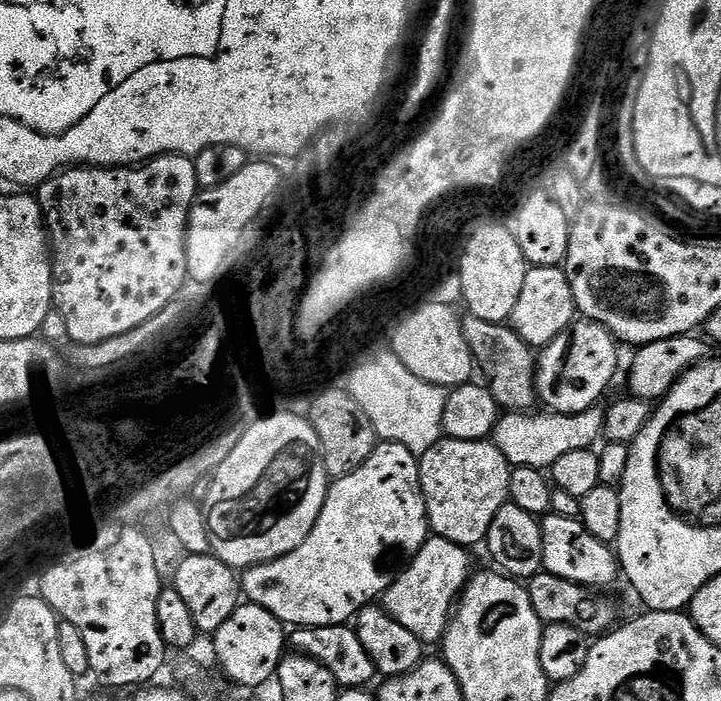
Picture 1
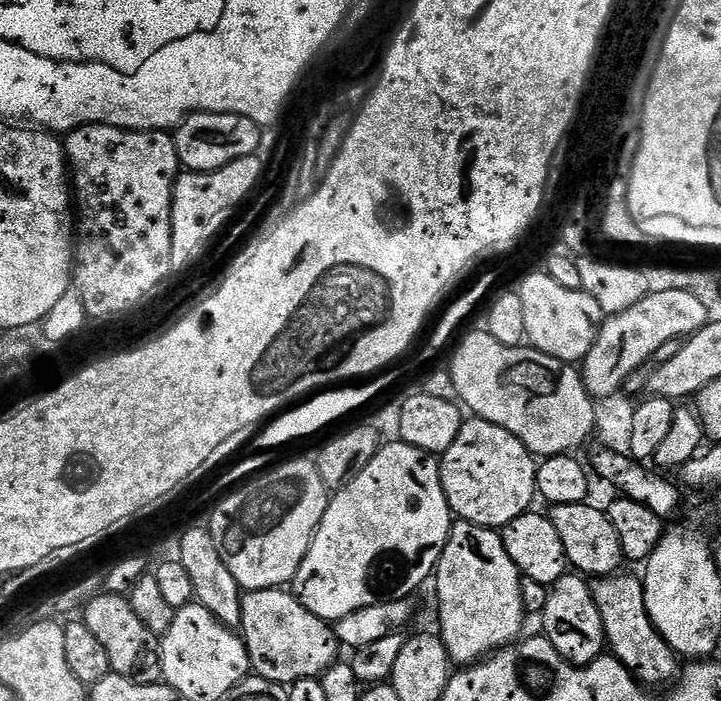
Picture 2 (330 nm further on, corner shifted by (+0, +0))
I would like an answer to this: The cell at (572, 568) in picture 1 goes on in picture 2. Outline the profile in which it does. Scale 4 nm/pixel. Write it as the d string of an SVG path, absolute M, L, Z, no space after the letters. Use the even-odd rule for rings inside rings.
M624 575L602 576L591 581L592 597L598 606L598 614L602 614L607 647L611 655L620 660L628 673L641 684L671 685L682 671L681 661L676 651L668 645L660 631L652 624L650 614L646 610L643 579L639 575Z

